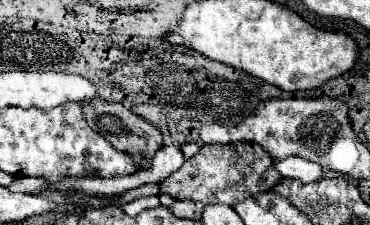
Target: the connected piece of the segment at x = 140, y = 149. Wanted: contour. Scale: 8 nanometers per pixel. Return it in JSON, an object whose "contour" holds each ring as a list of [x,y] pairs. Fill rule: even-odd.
{"contour":[[[95,99],[91,103],[83,103],[81,107],[83,107],[83,115],[85,115],[89,127],[95,129],[99,135],[103,135],[113,147],[127,151],[127,153],[133,153],[135,159],[139,159],[139,169],[143,169],[149,161],[152,161],[151,155],[155,155],[155,151],[163,145],[161,133],[149,121],[133,115],[121,103],[109,103],[103,99]]]}

